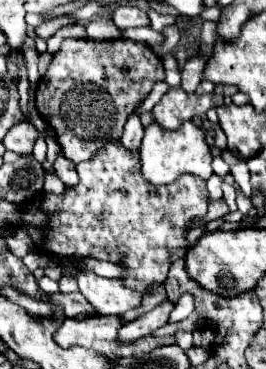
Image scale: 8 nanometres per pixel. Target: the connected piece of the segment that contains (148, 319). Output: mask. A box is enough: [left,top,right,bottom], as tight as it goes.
[120,300,174,342]

